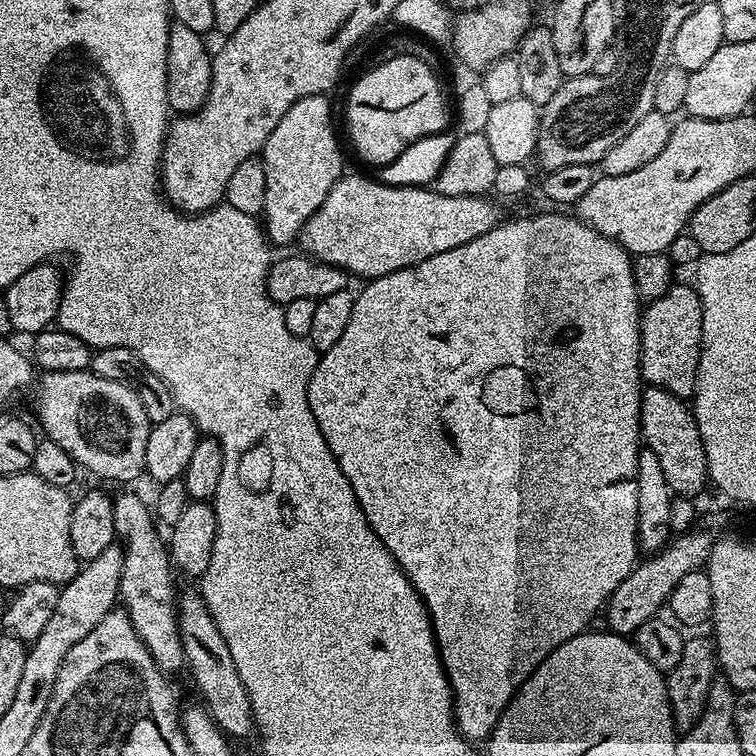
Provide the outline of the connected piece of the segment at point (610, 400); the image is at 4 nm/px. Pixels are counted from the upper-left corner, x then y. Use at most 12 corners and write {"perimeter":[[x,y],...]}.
{"perimeter":[[633,257],[356,292],[308,401],[487,741],[638,563]]}

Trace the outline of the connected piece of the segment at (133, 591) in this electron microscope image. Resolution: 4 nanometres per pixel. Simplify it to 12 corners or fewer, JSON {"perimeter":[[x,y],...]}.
{"perimeter":[[114,500],[119,599],[154,662],[185,667],[174,565],[154,512]]}

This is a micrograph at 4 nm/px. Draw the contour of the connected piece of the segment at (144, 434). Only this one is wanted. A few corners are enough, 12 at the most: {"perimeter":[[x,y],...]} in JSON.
{"perimeter":[[95,372],[35,381],[43,435],[104,480],[144,472],[142,398]]}

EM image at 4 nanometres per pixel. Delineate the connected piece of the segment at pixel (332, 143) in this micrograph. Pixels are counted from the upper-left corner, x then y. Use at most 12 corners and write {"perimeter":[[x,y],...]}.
{"perimeter":[[327,95],[264,143],[262,227],[293,243],[345,171]]}

